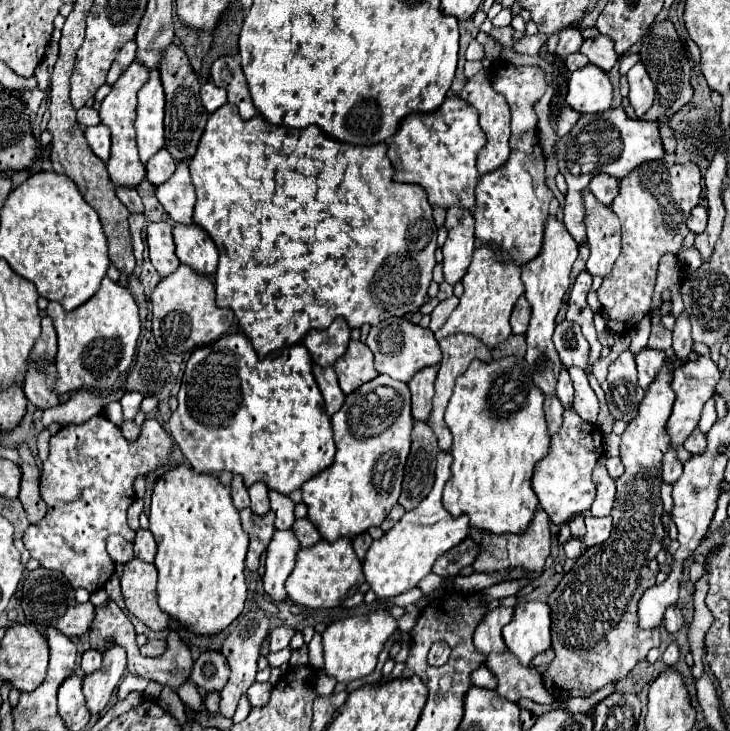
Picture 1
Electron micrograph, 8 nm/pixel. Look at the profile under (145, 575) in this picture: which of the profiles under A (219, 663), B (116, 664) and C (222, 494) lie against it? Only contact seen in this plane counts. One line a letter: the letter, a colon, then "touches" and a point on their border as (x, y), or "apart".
A: apart
B: apart
C: touches (157, 596)

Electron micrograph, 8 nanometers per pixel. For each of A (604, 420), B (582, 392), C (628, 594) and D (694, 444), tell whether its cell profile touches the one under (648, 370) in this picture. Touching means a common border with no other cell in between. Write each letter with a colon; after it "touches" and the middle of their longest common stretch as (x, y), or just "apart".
A: apart
B: apart
C: touches (655, 376)
D: apart

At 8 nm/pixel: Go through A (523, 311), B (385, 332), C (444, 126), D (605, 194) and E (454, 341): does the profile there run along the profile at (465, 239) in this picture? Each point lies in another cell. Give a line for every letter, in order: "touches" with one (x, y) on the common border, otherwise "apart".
A: apart
B: apart
C: touches (459, 207)
D: apart
E: apart

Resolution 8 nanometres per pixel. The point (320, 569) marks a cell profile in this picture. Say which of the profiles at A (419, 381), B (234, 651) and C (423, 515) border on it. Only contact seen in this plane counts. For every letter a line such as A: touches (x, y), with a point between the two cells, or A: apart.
A: apart
B: apart
C: touches (363, 572)

